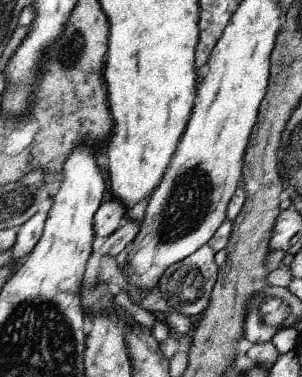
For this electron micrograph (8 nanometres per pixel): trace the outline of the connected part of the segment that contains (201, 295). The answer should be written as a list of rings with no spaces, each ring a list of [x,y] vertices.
[[[205,244],[184,261],[174,263],[165,271],[165,275],[158,282],[156,288],[172,307],[176,307],[176,311],[188,317],[194,317],[206,311],[209,306],[210,296],[217,283],[217,275],[220,273],[220,267],[214,262],[214,254],[213,247]]]

